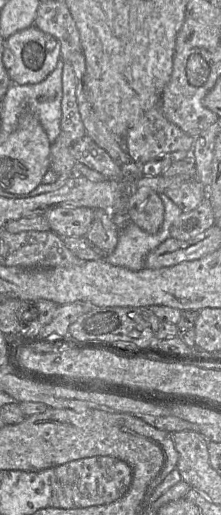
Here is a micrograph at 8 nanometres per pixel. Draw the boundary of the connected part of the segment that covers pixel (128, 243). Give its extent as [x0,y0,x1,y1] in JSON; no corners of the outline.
[105,193,183,271]

